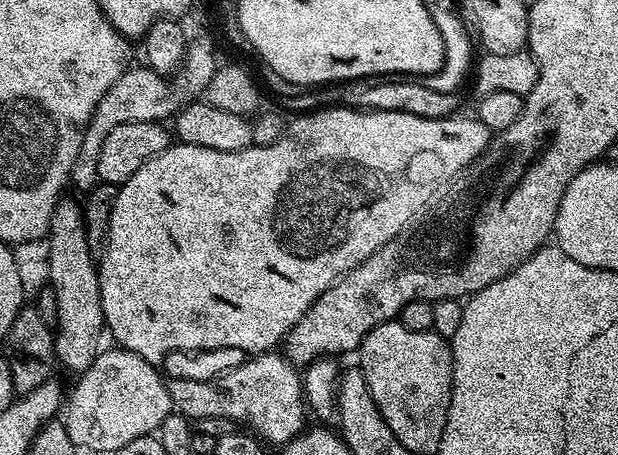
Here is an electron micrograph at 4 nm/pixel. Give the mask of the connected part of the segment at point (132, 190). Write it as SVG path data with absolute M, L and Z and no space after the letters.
M325 107L318 108L315 111L305 112L299 119L287 126L285 135L282 139L278 139L278 143L273 145L254 145L251 144L246 149L238 151L214 151L210 147L194 147L183 143L169 144L168 148L161 151L154 159L147 161L142 167L138 167L138 171L134 171L134 175L130 175L130 179L126 179L123 185L119 186L114 199L114 211L110 215L110 243L106 243L106 251L104 256L99 258L98 272L100 275L100 290L102 291L102 311L104 312L104 323L107 332L112 333L112 337L117 346L133 352L134 355L141 356L142 359L150 364L159 366L160 361L167 359L171 353L176 353L181 349L184 353L196 353L199 349L241 349L244 355L255 355L265 351L272 351L277 348L276 344L283 342L288 336L288 332L295 327L302 319L315 301L331 289L344 274L349 273L354 267L358 267L366 259L370 259L370 255L374 255L374 251L381 249L386 243L390 243L390 239L394 239L399 233L405 232L417 220L418 215L423 214L437 200L439 194L443 193L445 188L452 184L454 178L459 177L481 153L488 147L490 134L487 127L481 121L476 120L475 116L460 117L461 115L453 115L444 118L419 118L418 115L404 114L392 110L365 111L360 108L349 107Z

